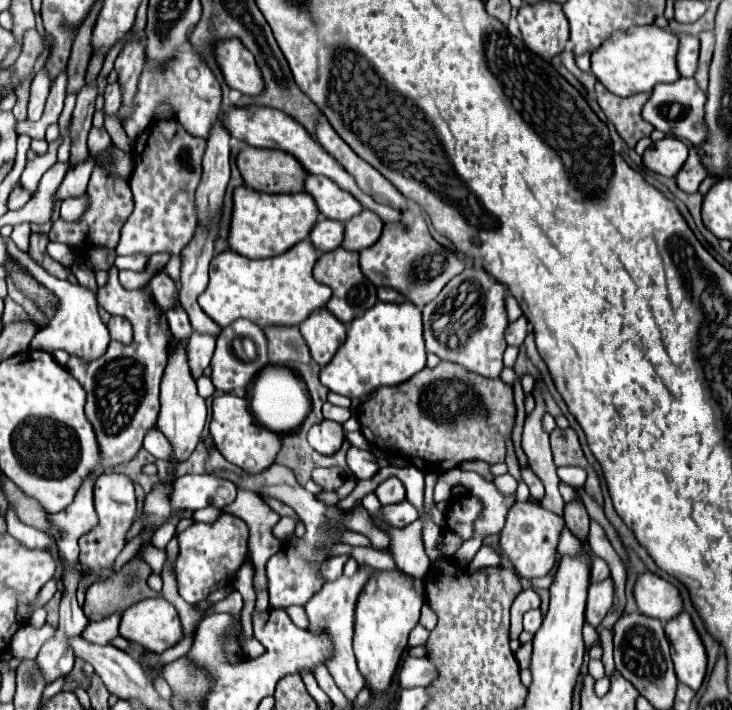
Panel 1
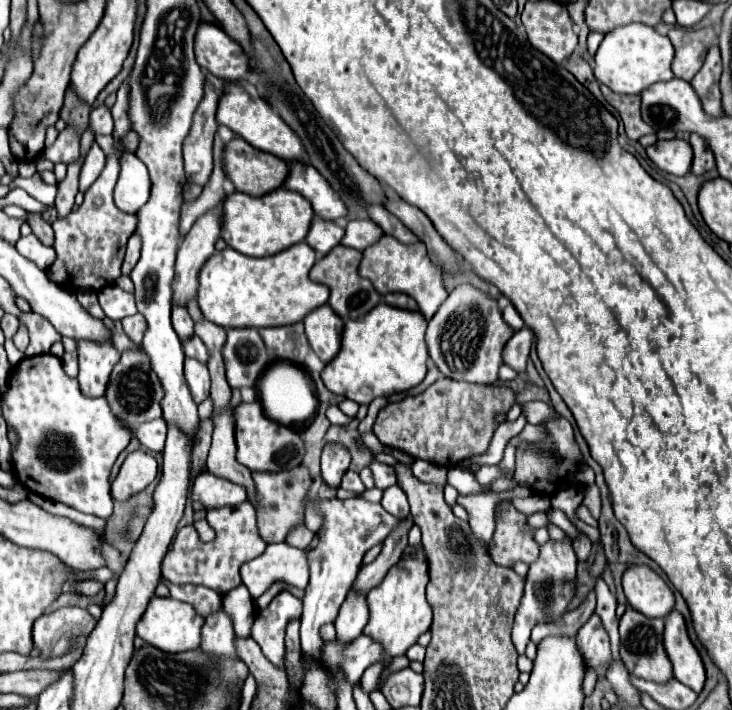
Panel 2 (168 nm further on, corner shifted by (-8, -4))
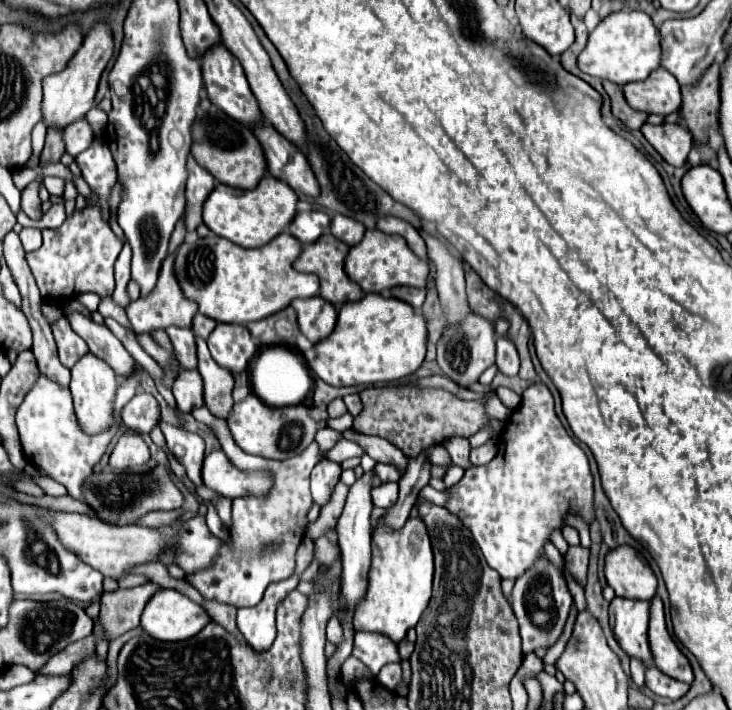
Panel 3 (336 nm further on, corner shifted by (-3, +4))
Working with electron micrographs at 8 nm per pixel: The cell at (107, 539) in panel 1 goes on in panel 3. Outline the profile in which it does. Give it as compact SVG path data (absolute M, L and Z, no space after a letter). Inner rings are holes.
M125 432L119 436L119 442L115 444L111 456L109 456L109 468L115 474L127 472L131 466L143 466L149 460L149 448L141 434Z

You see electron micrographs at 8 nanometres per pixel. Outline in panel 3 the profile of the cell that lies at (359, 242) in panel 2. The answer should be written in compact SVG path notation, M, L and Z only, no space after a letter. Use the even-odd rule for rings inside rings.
M335 214L333 220L331 220L331 234L337 240L345 242L347 246L355 246L363 238L365 228L363 228L363 224L357 224L357 220Z

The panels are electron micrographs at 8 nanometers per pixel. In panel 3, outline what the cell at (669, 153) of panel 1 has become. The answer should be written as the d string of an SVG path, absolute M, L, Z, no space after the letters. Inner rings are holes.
M643 124L641 128L643 136L649 140L649 144L663 156L663 160L671 166L683 166L687 160L687 154L693 146L693 138L687 126L683 124Z

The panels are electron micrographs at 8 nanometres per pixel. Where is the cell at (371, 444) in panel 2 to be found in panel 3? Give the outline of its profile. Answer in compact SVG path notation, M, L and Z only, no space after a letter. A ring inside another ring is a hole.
M365 294L355 304L343 304L331 336L313 344L303 356L307 366L329 386L357 386L393 382L413 374L425 358L425 348L427 324L421 314L393 296Z

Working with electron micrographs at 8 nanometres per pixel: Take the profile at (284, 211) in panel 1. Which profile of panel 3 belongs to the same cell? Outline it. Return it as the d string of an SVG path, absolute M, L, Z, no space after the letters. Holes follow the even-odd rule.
M263 176L253 190L239 190L217 184L203 204L205 226L221 238L227 238L243 248L259 248L281 234L297 214L297 194L289 184Z

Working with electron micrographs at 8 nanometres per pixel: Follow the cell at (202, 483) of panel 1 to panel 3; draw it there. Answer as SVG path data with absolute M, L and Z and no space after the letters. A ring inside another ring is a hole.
M223 450L211 452L203 462L203 482L207 488L219 492L225 498L239 496L267 496L271 490L271 476L267 472L241 472Z

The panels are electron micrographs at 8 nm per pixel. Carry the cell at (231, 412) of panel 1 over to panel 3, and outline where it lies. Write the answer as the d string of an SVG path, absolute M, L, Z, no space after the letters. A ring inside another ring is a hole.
M249 394L245 400L233 406L227 424L243 452L273 460L287 460L303 452L315 440L315 434L321 428L321 424L309 416L307 406L297 404L295 408L269 408L255 394Z

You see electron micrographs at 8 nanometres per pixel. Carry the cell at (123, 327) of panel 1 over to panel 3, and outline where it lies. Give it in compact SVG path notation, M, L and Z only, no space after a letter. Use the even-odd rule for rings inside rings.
M173 256L165 258L155 288L147 296L141 296L133 304L129 304L129 308L127 308L127 316L129 316L135 332L155 332L155 330L165 330L167 326L191 328L195 314L197 314L197 304L183 296L177 280L173 276Z

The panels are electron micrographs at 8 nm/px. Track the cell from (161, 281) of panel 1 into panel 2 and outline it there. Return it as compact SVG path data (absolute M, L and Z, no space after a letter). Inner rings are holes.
M176 304L172 308L172 326L176 330L176 334L180 336L180 340L186 340L194 334L194 320L190 318L186 306L182 304Z

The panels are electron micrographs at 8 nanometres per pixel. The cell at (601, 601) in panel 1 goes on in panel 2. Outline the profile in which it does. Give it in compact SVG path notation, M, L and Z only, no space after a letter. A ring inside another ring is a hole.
M592 614L590 620L578 630L578 648L586 660L588 668L596 668L598 678L604 678L604 668L608 660L612 658L610 654L610 638L608 632L604 630L604 624L598 614Z

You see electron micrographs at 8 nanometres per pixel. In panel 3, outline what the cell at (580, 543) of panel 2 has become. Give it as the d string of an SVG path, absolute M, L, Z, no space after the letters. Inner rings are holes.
M571 546L565 556L565 566L567 566L569 574L581 586L585 586L585 582L587 582L587 560L589 560L589 550L581 548L581 546Z

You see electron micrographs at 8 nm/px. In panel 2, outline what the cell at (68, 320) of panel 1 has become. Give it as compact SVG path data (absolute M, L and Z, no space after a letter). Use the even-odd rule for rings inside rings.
M76 340L76 348L80 360L80 390L86 396L104 396L110 370L120 360L120 352L112 344L112 340Z

